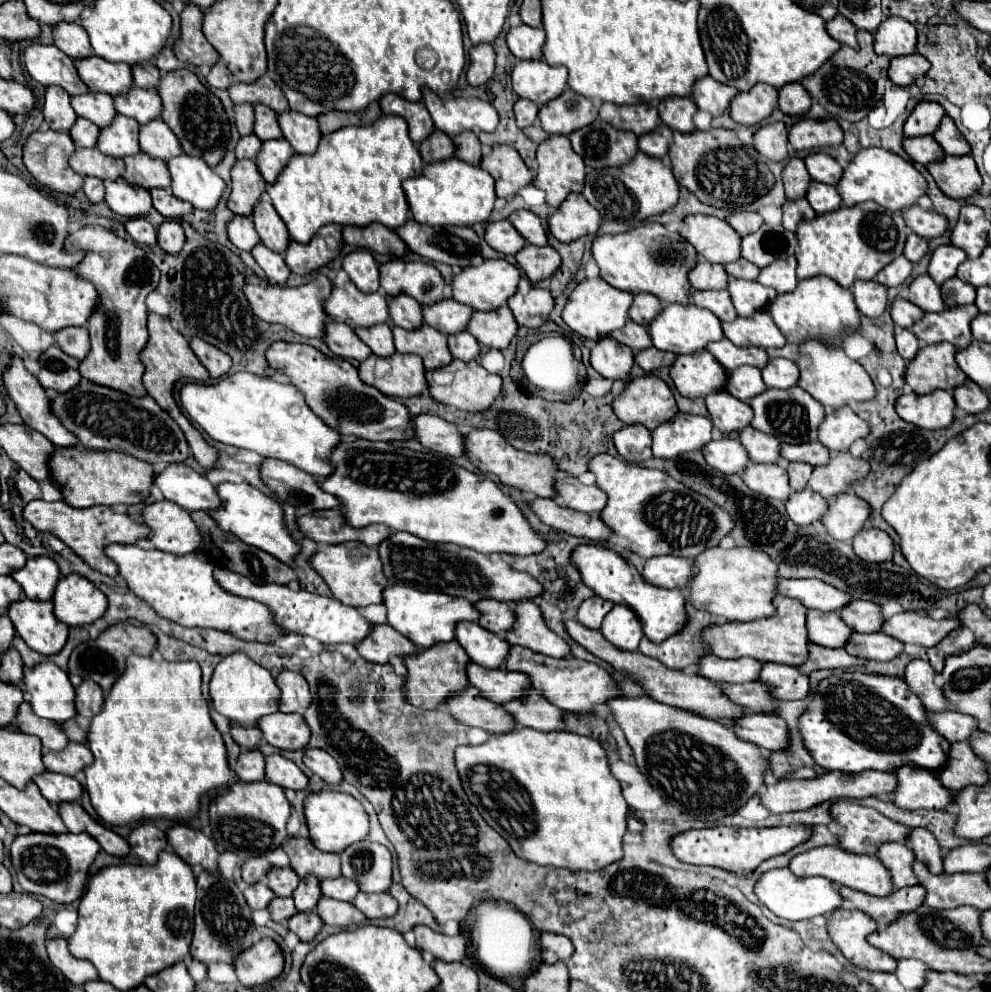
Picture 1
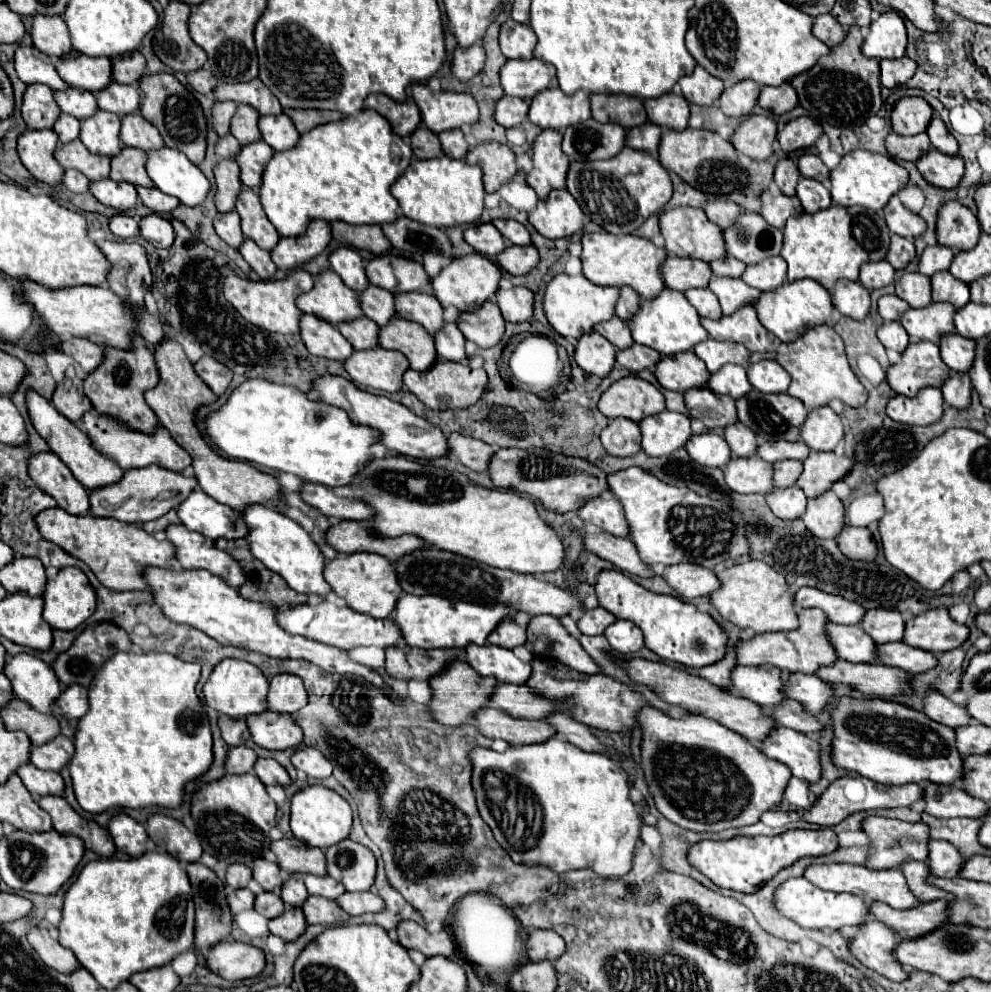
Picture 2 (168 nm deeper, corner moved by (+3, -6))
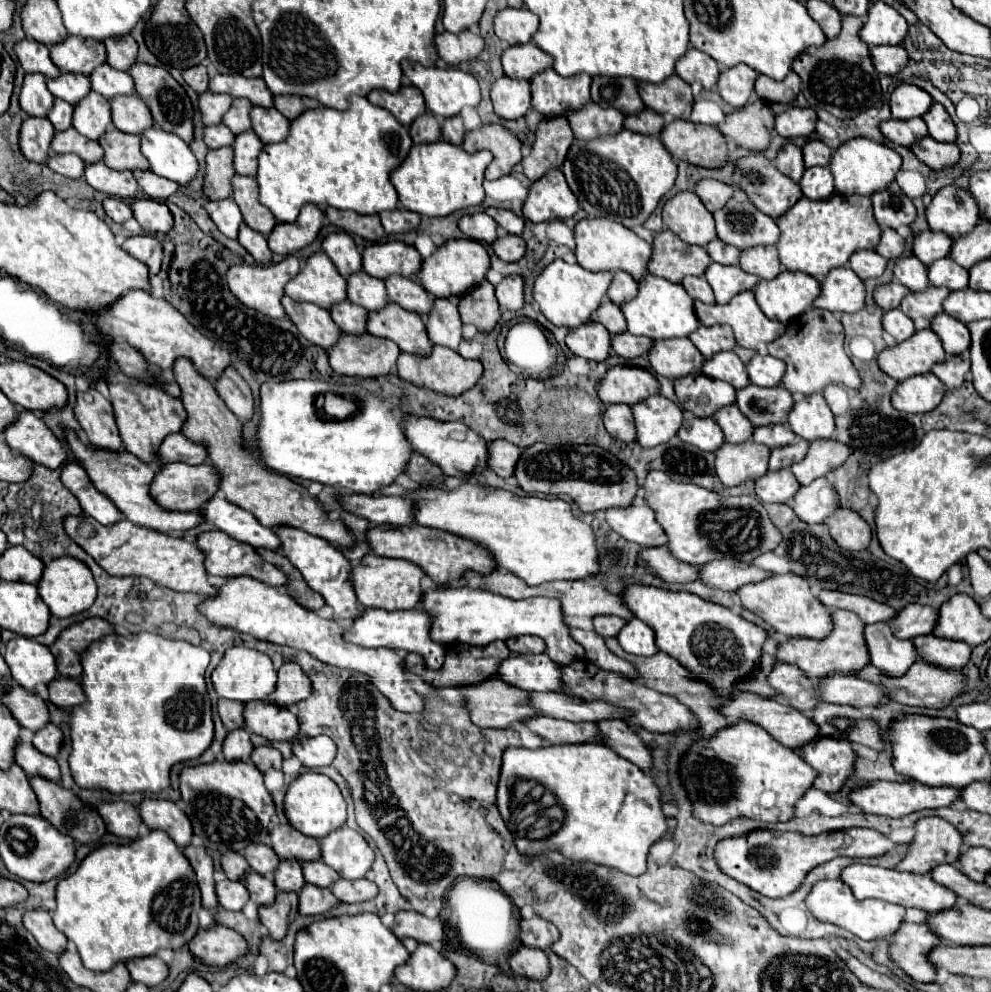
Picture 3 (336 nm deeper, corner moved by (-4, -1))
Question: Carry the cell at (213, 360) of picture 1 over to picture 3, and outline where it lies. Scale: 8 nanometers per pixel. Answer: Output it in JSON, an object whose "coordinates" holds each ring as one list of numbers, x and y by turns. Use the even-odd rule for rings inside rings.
{"coordinates":[[227,366,221,376,215,380,215,390,223,398,223,402,229,406,231,412,235,412,241,420,249,420,253,414,253,396,245,380,237,374,237,370]]}

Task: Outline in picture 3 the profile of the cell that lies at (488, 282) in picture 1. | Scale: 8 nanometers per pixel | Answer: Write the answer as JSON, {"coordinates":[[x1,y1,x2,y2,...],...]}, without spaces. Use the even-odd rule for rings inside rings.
{"coordinates":[[461,238,461,240,445,242,433,256,423,260,423,268,421,268,419,276,417,276,417,280,435,298,465,296,467,292,471,292,473,288,477,288,485,280,489,268,491,268,489,252,479,242]]}

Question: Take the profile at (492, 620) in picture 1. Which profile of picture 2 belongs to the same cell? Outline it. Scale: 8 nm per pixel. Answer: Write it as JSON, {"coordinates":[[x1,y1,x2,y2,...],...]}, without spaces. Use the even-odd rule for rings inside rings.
{"coordinates":[[504,621,496,627,494,633,490,633,488,637,488,643,490,645,498,645,498,647,504,647,504,649,514,649,514,647,520,647,520,645,526,645,526,629,520,627,518,623,514,621]]}

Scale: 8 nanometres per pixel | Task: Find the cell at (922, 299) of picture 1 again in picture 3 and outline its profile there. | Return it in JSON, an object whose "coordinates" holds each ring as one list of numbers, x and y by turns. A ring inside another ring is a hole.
{"coordinates":[[915,256,897,260,897,264,895,264,895,276,911,292,923,292,931,284,929,276,927,276,927,266,921,264]]}

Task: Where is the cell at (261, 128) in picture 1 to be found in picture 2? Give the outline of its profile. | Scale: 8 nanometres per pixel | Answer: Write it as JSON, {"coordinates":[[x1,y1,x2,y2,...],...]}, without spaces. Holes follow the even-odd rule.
{"coordinates":[[238,105,232,121,230,121,230,133,240,141,240,145,248,145,260,139,258,131,258,111,250,105]]}

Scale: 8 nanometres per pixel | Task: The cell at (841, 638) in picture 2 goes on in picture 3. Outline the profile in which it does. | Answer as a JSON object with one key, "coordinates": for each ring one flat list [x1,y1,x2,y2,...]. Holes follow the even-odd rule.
{"coordinates":[[885,622,867,624,863,632,871,664,889,676,905,674,909,666,919,658,913,644,909,640,897,640]]}

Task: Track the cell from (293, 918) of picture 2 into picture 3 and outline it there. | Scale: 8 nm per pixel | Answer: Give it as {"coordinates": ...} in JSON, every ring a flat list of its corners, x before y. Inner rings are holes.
{"coordinates":[[279,892,271,906,261,906,259,916,273,940,283,940,289,924,295,920,299,908,299,898,295,892]]}

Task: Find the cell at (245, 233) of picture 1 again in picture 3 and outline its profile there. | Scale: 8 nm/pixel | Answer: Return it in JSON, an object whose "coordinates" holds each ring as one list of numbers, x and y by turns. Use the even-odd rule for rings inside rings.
{"coordinates":[[233,198,209,202,209,204,207,204,207,212,209,212,211,220,215,222,215,226,217,226,227,238,237,238,239,228,241,228,241,224,243,224,243,214,239,212,239,208,237,208,237,204,235,204]]}

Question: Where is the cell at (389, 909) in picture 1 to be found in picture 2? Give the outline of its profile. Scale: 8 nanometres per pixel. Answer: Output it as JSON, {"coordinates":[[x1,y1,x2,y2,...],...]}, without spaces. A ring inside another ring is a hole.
{"coordinates":[[362,891,362,893,342,893,342,897,336,899,336,903,348,913,348,915,364,915,364,913,378,913,384,909,384,901,372,893,372,891]]}

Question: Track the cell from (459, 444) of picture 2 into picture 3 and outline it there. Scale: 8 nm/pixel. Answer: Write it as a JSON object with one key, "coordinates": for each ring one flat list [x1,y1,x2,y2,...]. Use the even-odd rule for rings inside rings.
{"coordinates":[[493,440,487,446,487,464,497,476,507,478,513,476,513,464,517,462,519,454,521,450,515,444,507,440]]}

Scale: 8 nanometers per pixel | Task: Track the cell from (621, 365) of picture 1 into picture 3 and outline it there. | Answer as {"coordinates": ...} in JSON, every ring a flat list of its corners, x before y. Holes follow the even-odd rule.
{"coordinates":[[589,322,567,334,567,346,577,356,605,362,611,350,611,334,607,332,607,328,603,328,603,324]]}

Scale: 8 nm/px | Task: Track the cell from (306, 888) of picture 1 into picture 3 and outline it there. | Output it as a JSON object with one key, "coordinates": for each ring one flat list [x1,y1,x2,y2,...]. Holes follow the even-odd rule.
{"coordinates":[[283,860,275,874,275,886,281,892,299,892,305,886,301,864,297,860]]}

